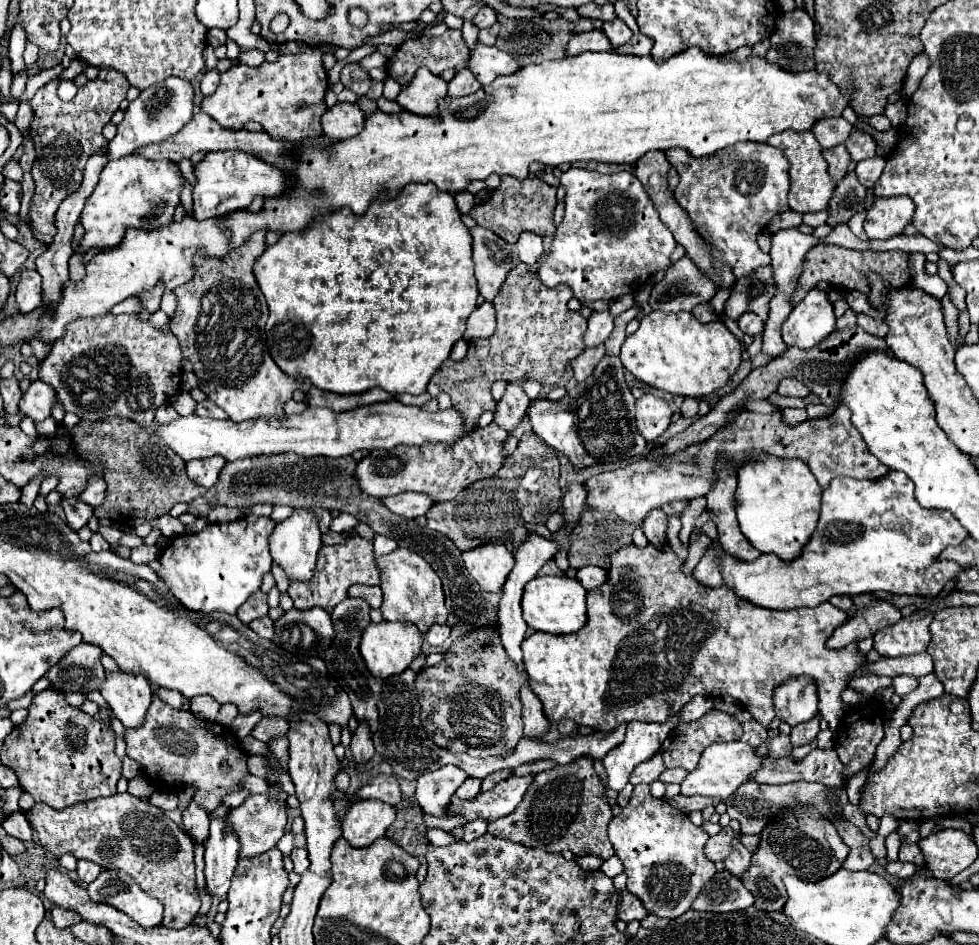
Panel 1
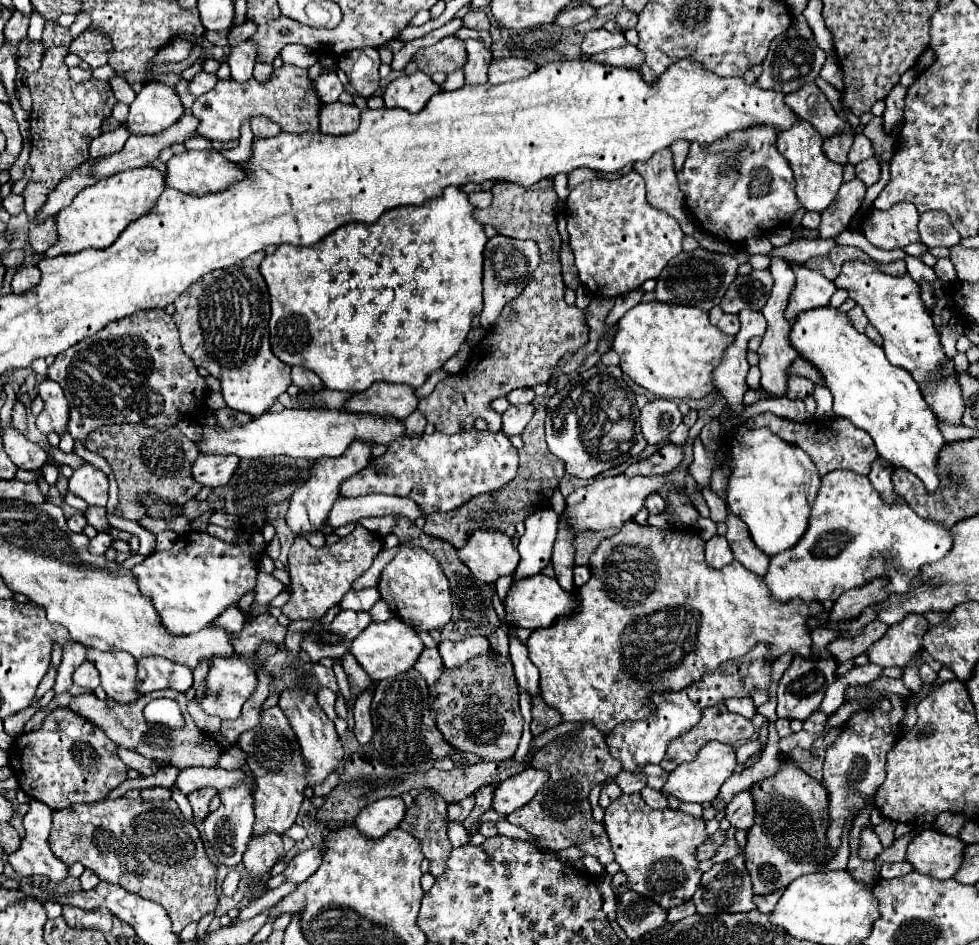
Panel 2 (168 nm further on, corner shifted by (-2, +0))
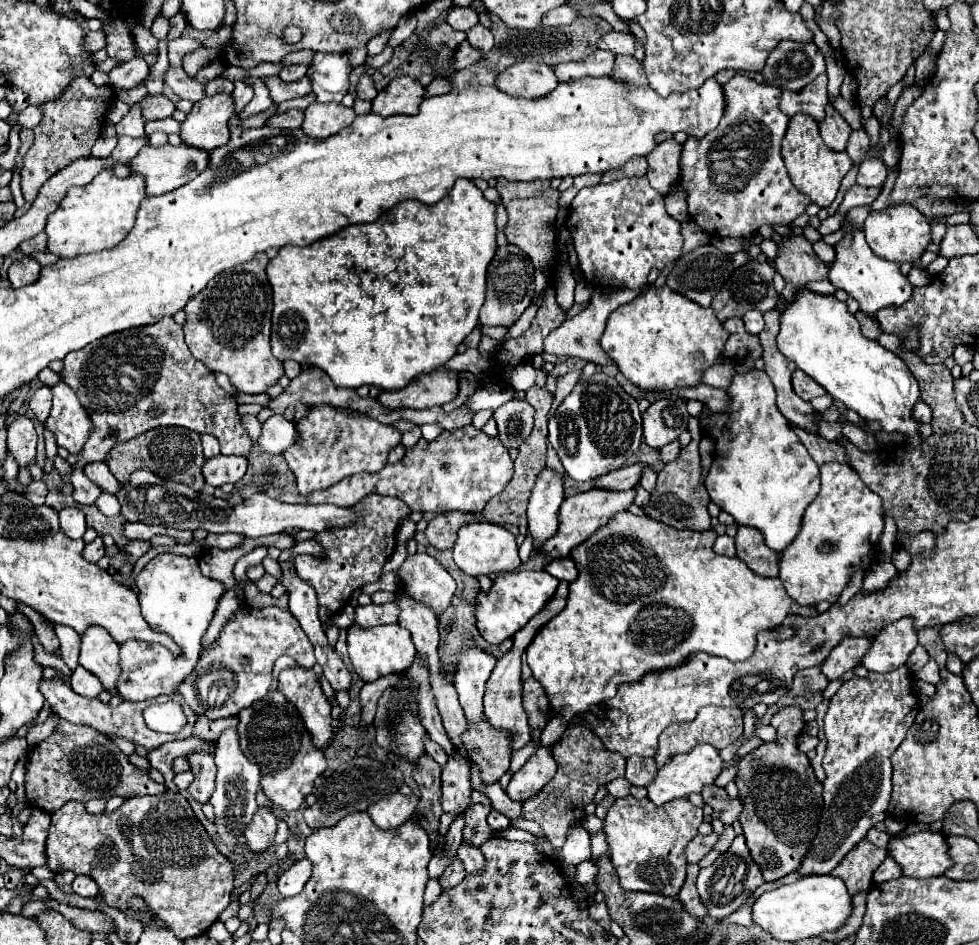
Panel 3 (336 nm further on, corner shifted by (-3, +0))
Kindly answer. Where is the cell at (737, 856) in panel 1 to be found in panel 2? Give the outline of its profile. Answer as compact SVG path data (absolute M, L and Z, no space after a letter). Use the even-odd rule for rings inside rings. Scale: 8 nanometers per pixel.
M730 828L730 830L728 830L728 838L726 838L726 842L718 848L716 856L712 858L714 862L726 862L726 860L732 860L732 858L736 858L736 856L740 856L740 854L744 852L744 850L738 846L734 834L736 834L736 828Z

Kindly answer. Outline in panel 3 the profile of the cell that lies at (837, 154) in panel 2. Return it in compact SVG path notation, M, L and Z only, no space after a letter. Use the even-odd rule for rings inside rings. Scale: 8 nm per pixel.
M827 104L825 108L825 118L819 122L819 132L821 132L821 138L823 142L831 148L831 150L845 150L847 146L847 138L849 138L849 132L851 132L851 126L845 122L845 118L831 106Z

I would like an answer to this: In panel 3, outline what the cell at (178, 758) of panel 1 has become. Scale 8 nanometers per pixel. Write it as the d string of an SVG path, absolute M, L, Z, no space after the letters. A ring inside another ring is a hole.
M43 678L41 684L39 684L39 690L41 690L43 698L49 702L51 710L53 710L57 716L61 716L61 718L65 718L65 720L69 720L69 722L73 722L73 724L87 724L87 726L97 728L101 734L107 734L107 736L121 736L121 738L125 738L125 740L129 740L129 742L133 742L133 744L145 746L147 750L153 750L153 748L165 744L165 742L169 742L169 740L183 740L183 738L189 738L191 732L193 732L193 724L195 724L195 712L187 706L187 703L179 693L161 695L146 702L150 703L150 701L156 701L157 703L165 703L174 700L175 703L181 706L181 710L185 712L187 724L183 726L181 732L177 732L177 734L159 734L159 732L147 730L145 720L143 720L143 704L127 702L127 700L125 700L125 702L121 702L119 706L111 706L111 704L99 702L97 698L89 700L89 698L85 698L85 696L77 696L77 694L69 688L67 682L59 682L59 680L55 680L55 678L49 678L49 680Z

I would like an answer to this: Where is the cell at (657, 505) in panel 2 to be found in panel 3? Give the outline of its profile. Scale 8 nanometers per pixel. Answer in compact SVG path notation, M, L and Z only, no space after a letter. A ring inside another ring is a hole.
M645 464L645 468L641 470L641 486L643 486L647 492L653 492L655 482L657 482L657 472L655 472L649 464Z

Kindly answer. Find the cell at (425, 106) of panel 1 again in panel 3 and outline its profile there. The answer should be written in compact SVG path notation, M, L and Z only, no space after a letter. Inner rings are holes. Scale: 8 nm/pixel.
M401 76L391 80L371 102L371 112L379 114L379 116L395 116L395 114L415 114L421 100L423 100L425 88L409 78L409 76Z

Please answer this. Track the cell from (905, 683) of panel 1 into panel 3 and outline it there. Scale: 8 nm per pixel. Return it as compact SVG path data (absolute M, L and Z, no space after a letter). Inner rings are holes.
M929 660L921 670L917 670L915 674L919 680L929 682L929 684L939 684L939 666L935 660Z

